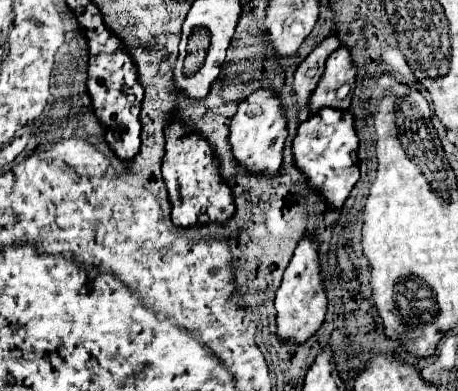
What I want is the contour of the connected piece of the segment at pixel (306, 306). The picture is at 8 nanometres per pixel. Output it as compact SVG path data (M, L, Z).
M304 238L304 242L298 244L286 272L282 278L282 284L276 292L274 308L276 308L276 336L282 342L302 344L306 342L324 322L326 314L326 294L320 278L320 264L318 264L318 246L312 242L312 238Z

